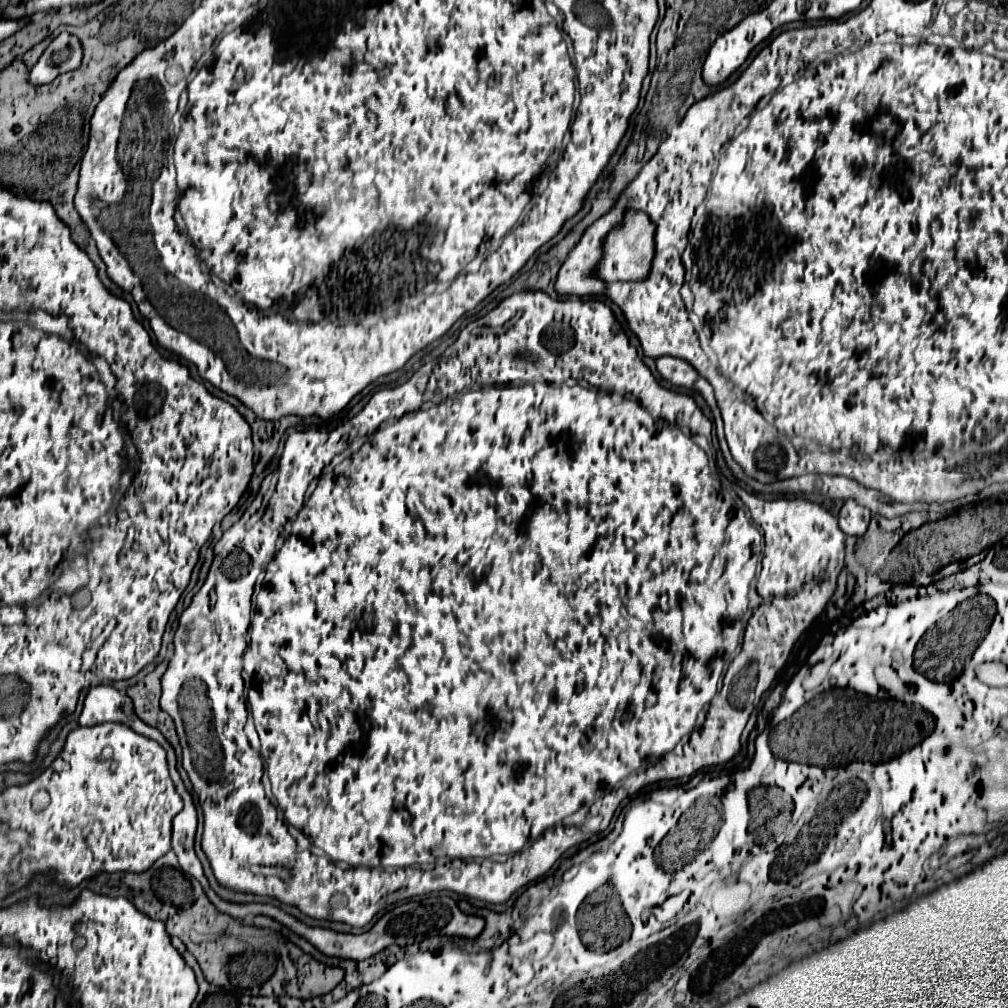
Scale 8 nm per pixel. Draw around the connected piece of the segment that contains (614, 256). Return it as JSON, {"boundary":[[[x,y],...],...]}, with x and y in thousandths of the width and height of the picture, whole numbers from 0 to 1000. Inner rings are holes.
{"boundary":[[[622,207],[618,219],[608,225],[606,231],[598,237],[598,253],[590,263],[588,273],[600,281],[608,279],[640,279],[644,275],[646,259],[650,255],[650,223],[644,219],[642,211]]]}

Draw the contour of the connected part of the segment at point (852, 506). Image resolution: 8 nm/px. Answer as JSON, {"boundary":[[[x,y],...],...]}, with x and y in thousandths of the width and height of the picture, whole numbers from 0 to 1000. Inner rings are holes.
{"boundary":[[[846,495],[838,497],[832,507],[832,523],[840,531],[856,531],[862,521],[862,505],[850,501]]]}

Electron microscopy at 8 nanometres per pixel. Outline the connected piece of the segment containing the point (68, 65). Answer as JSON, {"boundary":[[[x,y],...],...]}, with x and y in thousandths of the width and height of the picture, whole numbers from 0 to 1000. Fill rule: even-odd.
{"boundary":[[[61,33],[39,57],[37,64],[29,72],[31,84],[47,84],[55,76],[76,68],[80,63],[80,43],[68,33]]]}

